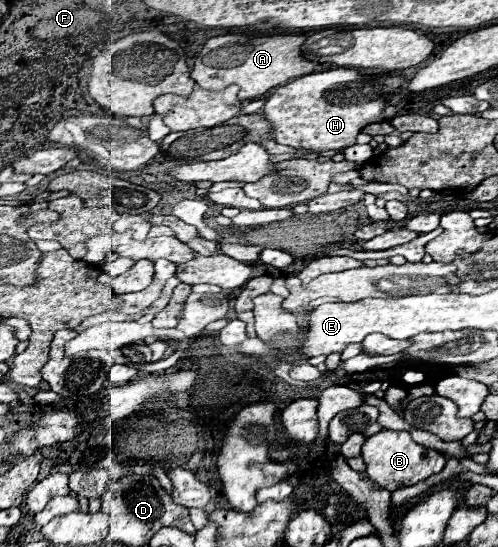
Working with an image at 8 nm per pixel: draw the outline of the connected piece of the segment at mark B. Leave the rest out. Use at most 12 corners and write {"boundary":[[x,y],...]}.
{"boundary":[[385,428],[363,444],[367,478],[389,492],[441,472],[447,458]]}

